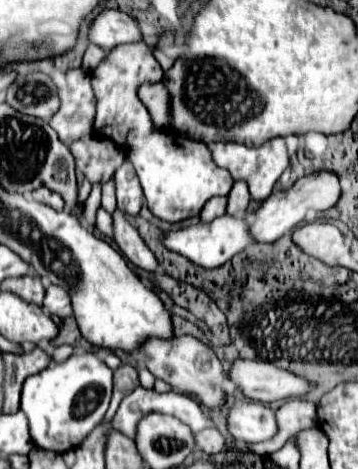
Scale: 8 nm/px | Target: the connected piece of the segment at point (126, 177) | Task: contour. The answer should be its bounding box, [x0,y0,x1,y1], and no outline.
[115,162,141,216]

